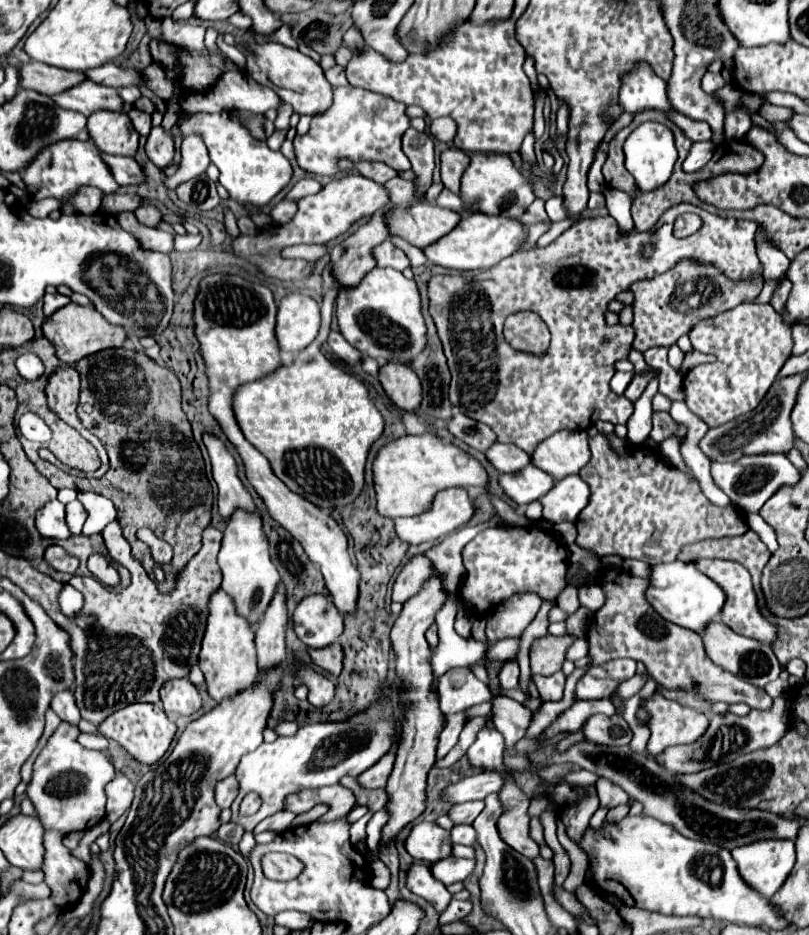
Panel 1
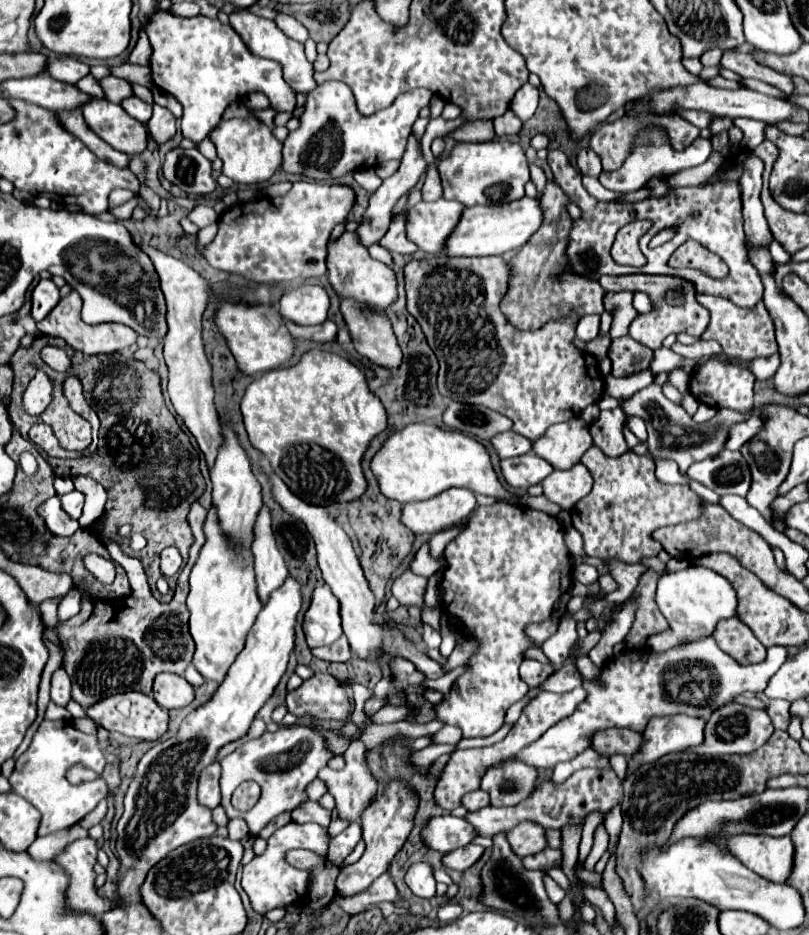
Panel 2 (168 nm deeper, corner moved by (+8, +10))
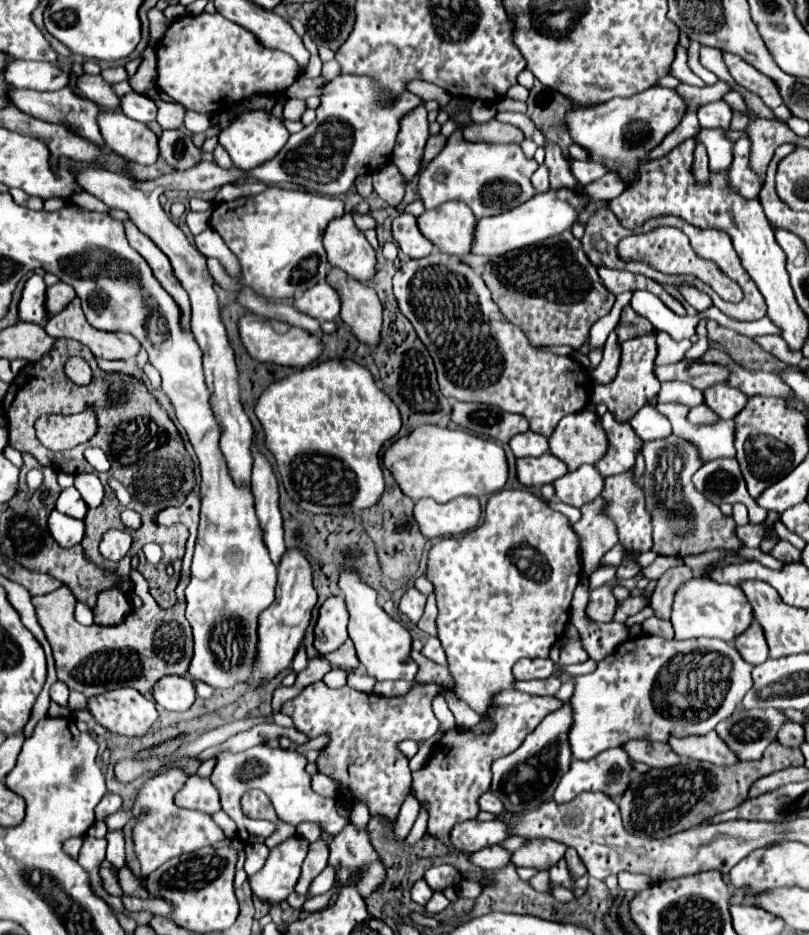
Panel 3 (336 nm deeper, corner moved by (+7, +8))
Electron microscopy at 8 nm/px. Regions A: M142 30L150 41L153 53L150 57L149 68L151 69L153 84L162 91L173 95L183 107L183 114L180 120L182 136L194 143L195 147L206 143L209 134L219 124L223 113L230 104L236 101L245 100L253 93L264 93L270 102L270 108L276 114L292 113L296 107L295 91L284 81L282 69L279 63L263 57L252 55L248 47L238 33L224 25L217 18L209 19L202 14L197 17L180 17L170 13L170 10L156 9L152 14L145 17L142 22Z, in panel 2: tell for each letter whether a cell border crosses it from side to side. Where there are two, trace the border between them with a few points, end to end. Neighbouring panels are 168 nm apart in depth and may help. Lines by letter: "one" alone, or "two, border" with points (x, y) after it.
A: one

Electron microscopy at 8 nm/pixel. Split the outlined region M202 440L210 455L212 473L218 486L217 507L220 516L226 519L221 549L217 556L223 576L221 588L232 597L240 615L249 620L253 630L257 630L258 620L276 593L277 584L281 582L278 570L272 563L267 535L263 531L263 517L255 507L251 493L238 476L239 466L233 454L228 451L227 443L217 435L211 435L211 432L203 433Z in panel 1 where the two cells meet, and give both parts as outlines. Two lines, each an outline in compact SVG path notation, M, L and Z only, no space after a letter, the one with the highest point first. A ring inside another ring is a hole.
M211 432L203 433L202 440L210 455L212 473L218 486L217 507L220 516L226 519L236 508L253 510L255 505L252 495L238 476L239 466L228 451L227 443L217 435L211 435Z
M236 508L232 515L227 516L223 534L221 549L217 556L223 576L221 588L232 597L240 615L249 620L253 630L257 630L258 620L276 593L277 584L281 582L278 570L272 563L269 542L263 531L263 517L259 509Z

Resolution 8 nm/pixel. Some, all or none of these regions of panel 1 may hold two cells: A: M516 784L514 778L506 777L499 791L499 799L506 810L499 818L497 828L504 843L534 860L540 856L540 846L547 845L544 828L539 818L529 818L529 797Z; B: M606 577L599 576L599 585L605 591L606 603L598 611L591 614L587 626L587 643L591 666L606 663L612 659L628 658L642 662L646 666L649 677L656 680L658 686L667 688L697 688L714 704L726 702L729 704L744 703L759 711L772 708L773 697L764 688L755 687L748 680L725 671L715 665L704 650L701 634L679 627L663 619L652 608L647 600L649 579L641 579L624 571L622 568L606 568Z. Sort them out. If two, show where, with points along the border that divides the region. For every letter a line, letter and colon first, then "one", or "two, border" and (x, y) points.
A: two, border (531, 818), (529, 821), (530, 836), (539, 846)
B: one

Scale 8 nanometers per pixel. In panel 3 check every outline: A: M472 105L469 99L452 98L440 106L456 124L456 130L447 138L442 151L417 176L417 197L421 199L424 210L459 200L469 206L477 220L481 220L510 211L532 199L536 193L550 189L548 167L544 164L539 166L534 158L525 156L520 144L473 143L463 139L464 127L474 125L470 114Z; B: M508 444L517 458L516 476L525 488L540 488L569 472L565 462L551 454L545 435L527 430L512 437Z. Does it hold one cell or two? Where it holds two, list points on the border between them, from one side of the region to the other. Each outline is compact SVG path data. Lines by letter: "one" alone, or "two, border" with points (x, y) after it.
A: two, border (540, 166), (530, 176), (530, 182), (536, 192)
B: two, border (549, 452), (547, 451), (538, 456), (522, 456), (517, 458)

